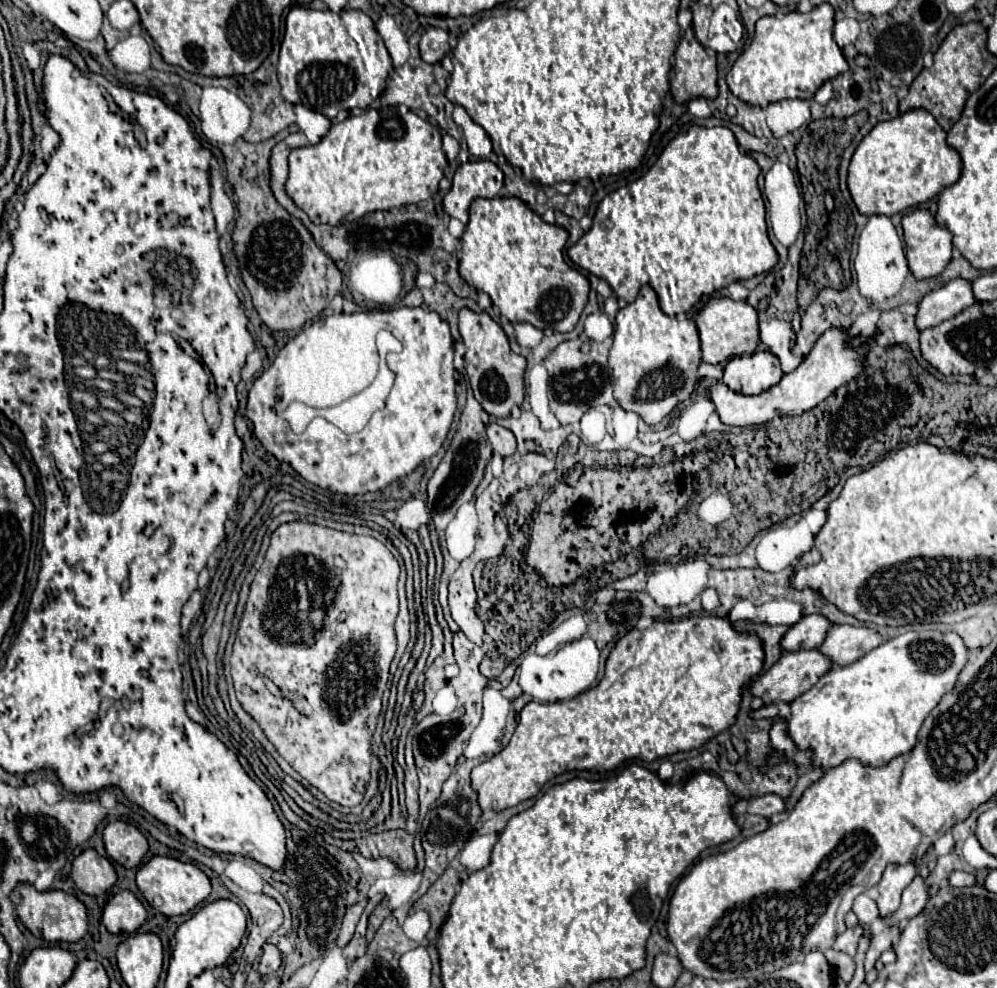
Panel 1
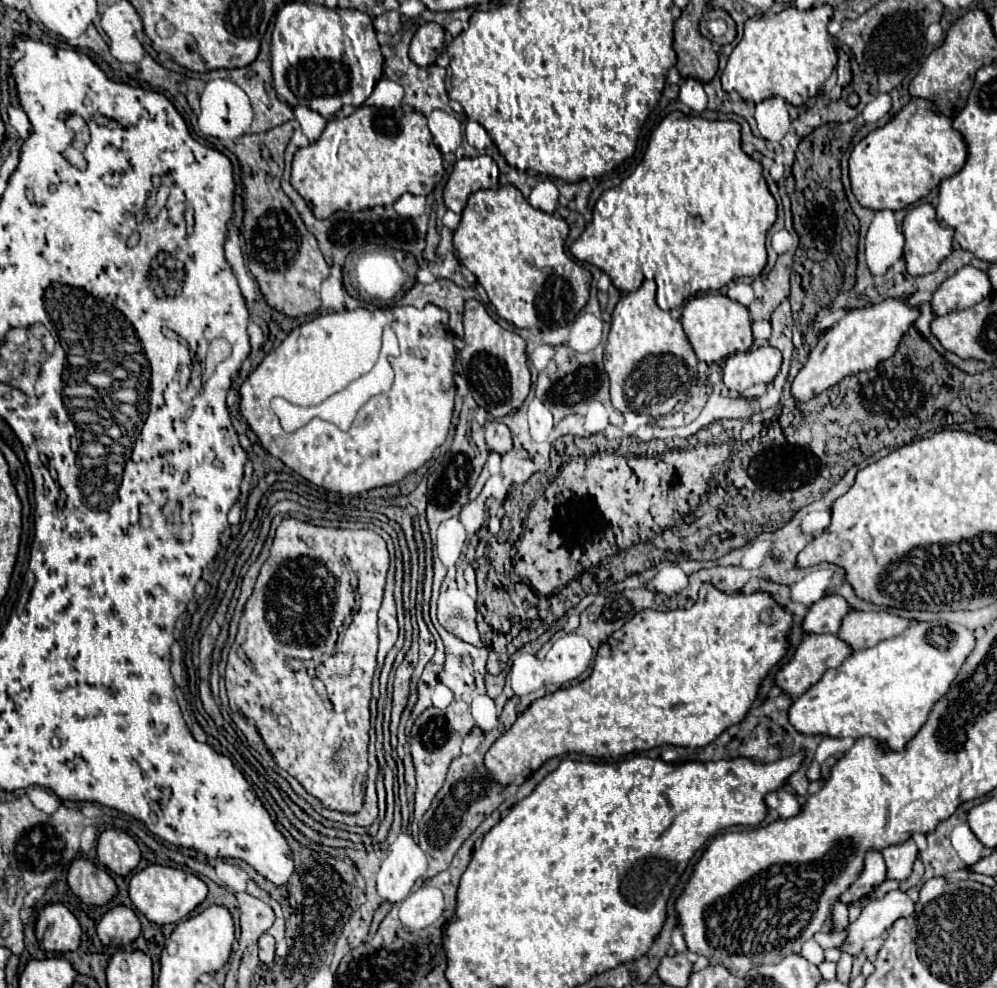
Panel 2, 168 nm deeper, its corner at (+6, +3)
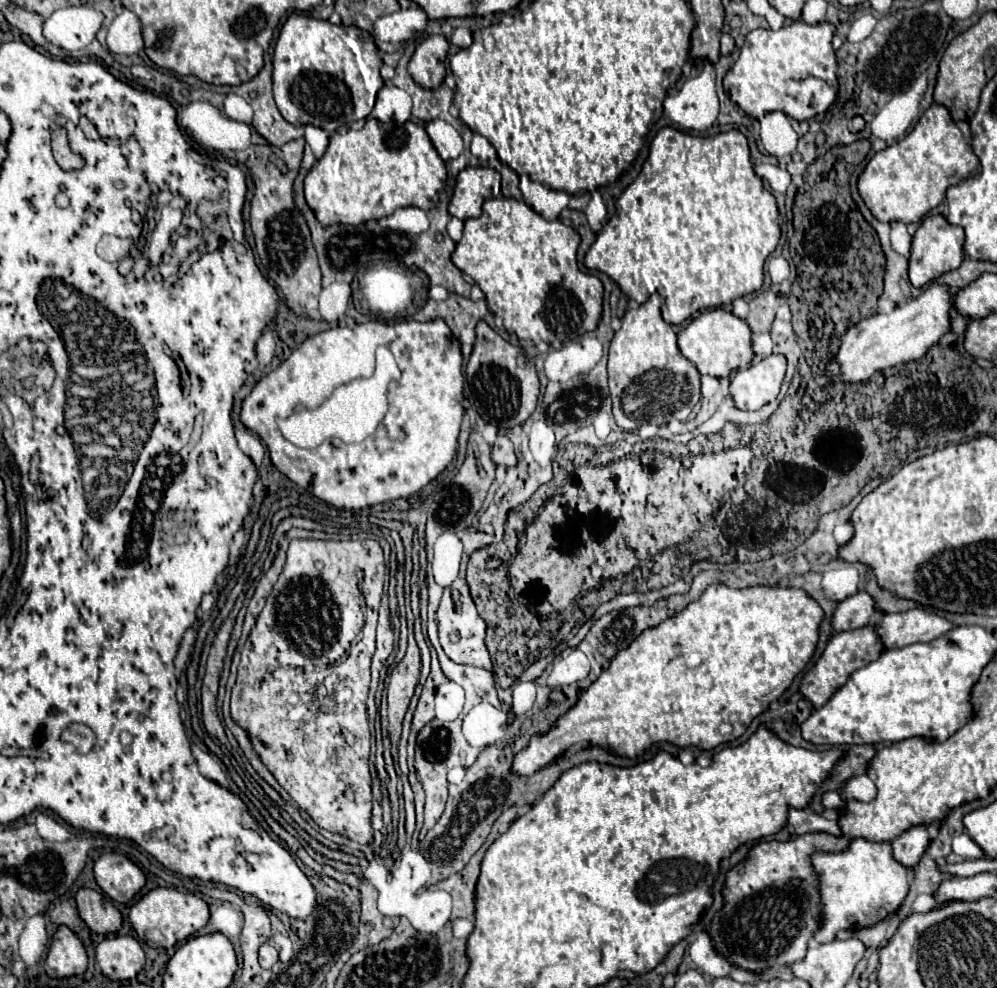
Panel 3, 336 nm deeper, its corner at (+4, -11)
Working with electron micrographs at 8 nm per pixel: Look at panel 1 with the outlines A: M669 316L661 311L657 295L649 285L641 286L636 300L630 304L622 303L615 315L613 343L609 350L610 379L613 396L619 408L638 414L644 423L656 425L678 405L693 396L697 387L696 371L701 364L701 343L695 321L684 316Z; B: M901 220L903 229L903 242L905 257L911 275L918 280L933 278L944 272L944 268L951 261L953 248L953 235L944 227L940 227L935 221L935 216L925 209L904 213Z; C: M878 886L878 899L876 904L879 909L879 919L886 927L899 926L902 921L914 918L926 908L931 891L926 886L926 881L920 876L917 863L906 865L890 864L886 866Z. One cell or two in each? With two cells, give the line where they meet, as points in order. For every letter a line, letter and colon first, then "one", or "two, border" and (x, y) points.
A: one
B: one
C: two, border (918, 871), (901, 893), (897, 909), (890, 916), (880, 918)

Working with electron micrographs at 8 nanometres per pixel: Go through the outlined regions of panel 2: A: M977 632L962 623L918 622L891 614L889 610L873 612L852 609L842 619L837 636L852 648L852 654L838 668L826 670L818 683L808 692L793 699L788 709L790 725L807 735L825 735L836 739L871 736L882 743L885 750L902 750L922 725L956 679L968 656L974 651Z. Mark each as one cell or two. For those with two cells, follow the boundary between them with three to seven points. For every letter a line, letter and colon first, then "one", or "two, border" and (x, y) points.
A: two, border (915, 623), (909, 625), (894, 637), (882, 639), (874, 645), (853, 651)

